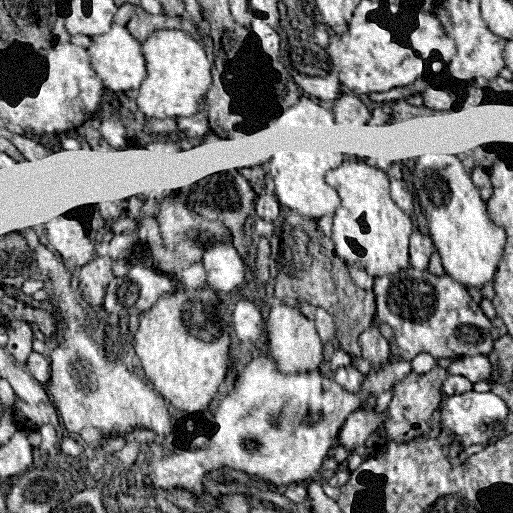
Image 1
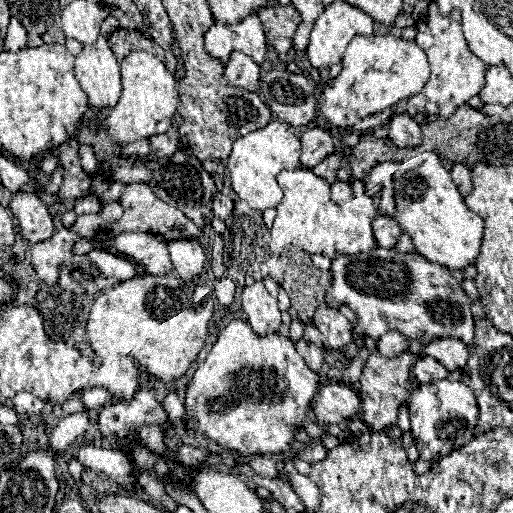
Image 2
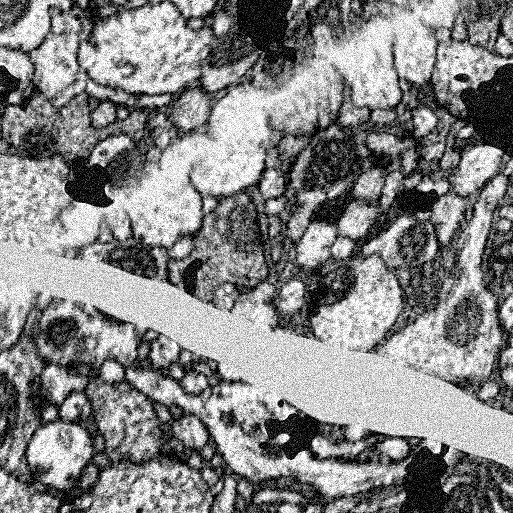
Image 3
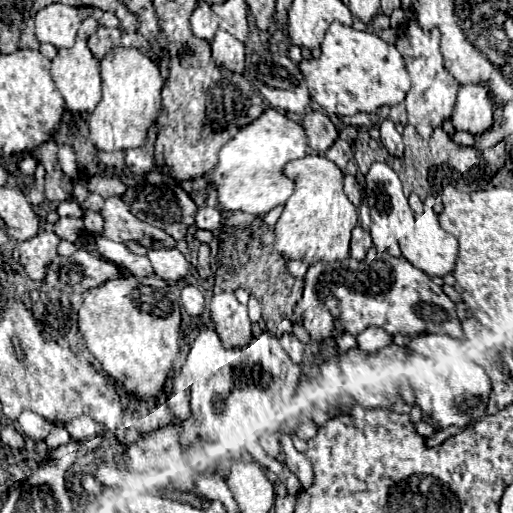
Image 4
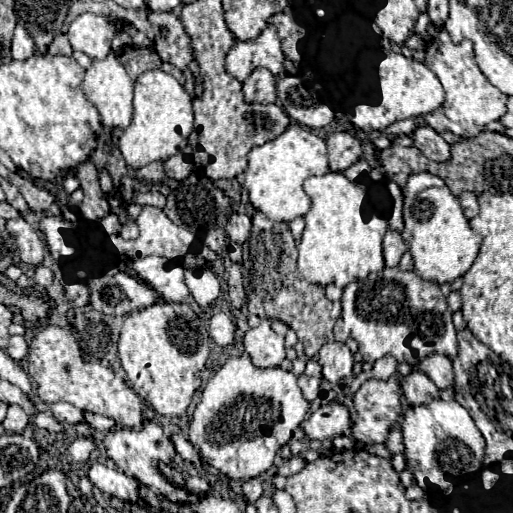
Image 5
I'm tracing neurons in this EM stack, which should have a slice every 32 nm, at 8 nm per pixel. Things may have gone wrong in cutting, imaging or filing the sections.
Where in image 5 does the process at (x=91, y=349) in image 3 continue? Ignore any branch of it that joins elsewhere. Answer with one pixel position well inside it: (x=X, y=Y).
(x=389, y=313)

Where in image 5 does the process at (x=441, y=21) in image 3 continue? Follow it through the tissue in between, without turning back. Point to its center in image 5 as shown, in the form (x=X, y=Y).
(x=91, y=34)

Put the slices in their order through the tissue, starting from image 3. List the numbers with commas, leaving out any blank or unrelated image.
3, 1, 4, 2, 5

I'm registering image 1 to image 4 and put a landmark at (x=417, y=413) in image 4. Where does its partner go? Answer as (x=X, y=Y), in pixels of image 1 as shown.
(x=441, y=438)

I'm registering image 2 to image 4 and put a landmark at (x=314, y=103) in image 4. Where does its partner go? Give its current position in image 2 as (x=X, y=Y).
(x=319, y=118)

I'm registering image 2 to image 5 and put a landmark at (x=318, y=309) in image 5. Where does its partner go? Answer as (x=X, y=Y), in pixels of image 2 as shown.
(x=307, y=274)

